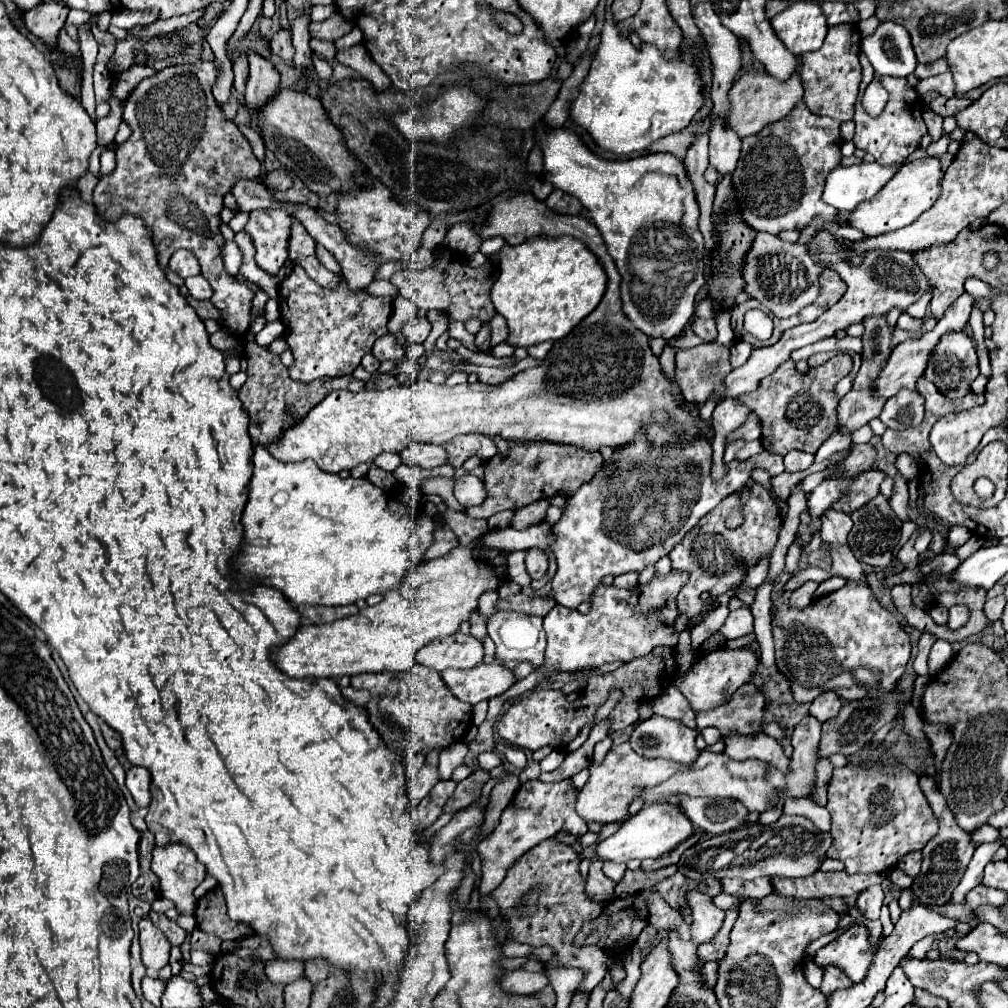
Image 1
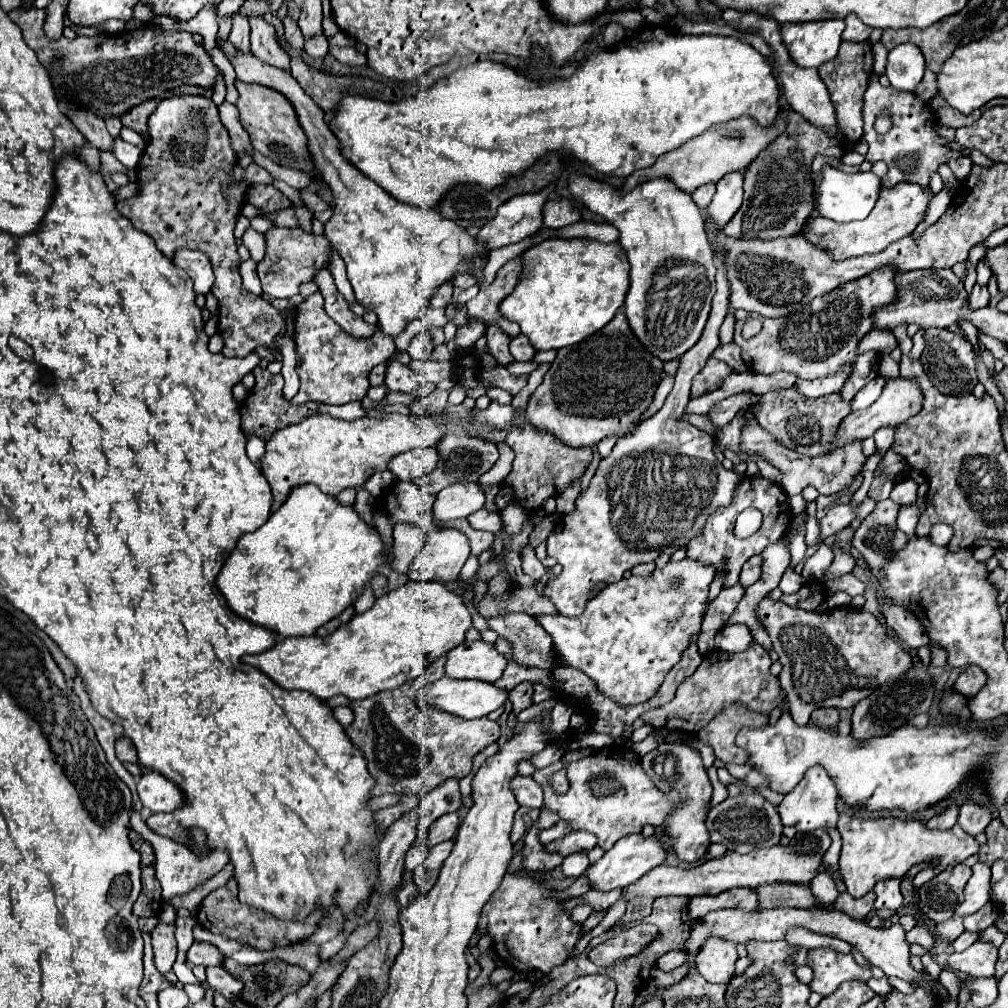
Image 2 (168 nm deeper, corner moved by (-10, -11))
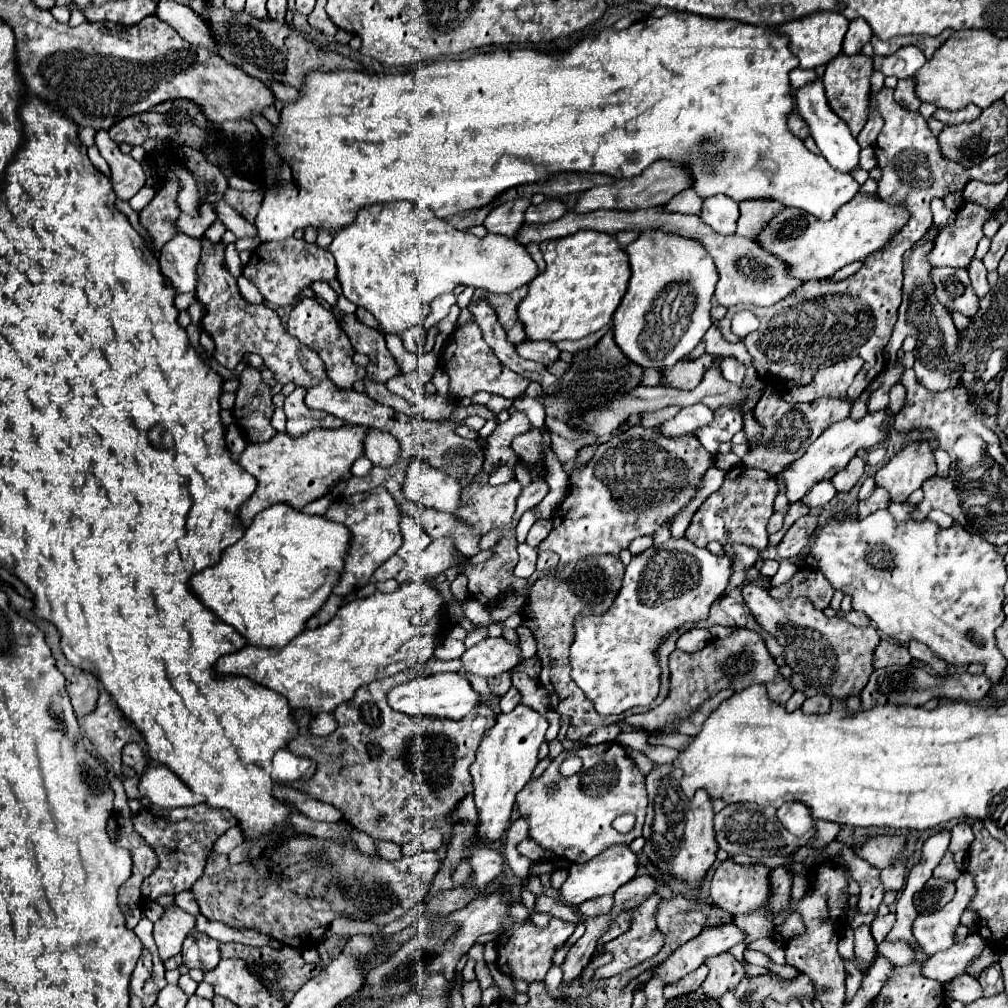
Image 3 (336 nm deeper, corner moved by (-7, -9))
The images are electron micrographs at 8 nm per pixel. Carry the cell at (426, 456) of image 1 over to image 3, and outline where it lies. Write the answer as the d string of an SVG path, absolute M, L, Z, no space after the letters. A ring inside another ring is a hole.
M371 429L367 433L365 457L371 459L373 465L391 467L399 455L401 455L401 447L399 447L397 439L393 439L393 435L389 435L385 431L377 431L377 429Z

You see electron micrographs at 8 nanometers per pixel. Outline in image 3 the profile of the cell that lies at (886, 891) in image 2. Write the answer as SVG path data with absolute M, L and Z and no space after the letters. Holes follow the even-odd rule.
M895 863L893 867L883 869L881 871L881 883L883 883L885 891L899 893L905 885L905 875L907 875L907 869L903 867L903 863Z

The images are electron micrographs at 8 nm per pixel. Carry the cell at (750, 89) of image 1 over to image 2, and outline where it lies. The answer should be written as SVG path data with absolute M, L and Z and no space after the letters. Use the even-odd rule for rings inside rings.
M788 107L782 109L778 113L778 121L774 127L762 129L758 127L750 117L742 117L740 121L730 121L728 125L720 125L720 129L710 129L708 133L702 133L700 137L694 137L692 141L680 145L680 149L668 151L664 157L658 157L656 165L652 165L652 169L640 169L636 173L632 173L632 177L626 177L622 191L628 193L632 191L636 185L642 185L646 181L652 181L656 177L666 177L670 179L680 191L684 193L694 193L700 185L704 183L718 183L724 175L732 173L732 171L744 171L762 149L766 149L766 145L770 145L786 127L786 115L788 115ZM726 131L742 131L742 139L726 139L722 137Z

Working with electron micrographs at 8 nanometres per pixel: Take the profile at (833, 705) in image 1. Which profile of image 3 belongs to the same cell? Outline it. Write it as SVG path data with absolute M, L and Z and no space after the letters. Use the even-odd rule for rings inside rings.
M815 695L811 699L805 699L801 711L805 711L807 715L821 715L825 711L831 709L831 699L827 695Z

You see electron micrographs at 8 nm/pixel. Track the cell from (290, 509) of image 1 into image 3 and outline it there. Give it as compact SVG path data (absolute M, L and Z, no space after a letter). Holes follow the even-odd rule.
M279 503L261 511L243 539L223 551L215 567L193 575L191 589L205 607L233 625L251 645L285 647L305 631L307 619L333 593L347 553L349 529L343 523L293 511L289 503Z

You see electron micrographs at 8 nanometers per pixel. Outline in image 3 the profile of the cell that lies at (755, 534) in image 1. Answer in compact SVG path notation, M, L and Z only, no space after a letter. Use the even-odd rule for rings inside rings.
M735 467L727 471L725 481L719 491L709 495L699 511L693 515L685 535L697 547L707 547L709 541L719 543L743 543L757 551L767 547L767 521L773 515L773 501L777 497L777 483L775 477L761 469L751 467Z

